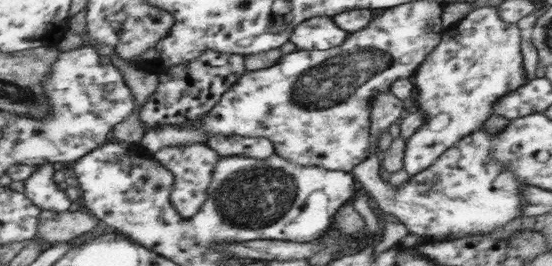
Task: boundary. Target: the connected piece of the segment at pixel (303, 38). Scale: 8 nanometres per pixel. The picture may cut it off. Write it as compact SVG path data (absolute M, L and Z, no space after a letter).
M320 16L298 24L292 33L292 43L298 50L324 51L342 45L348 32L340 29L331 17Z

